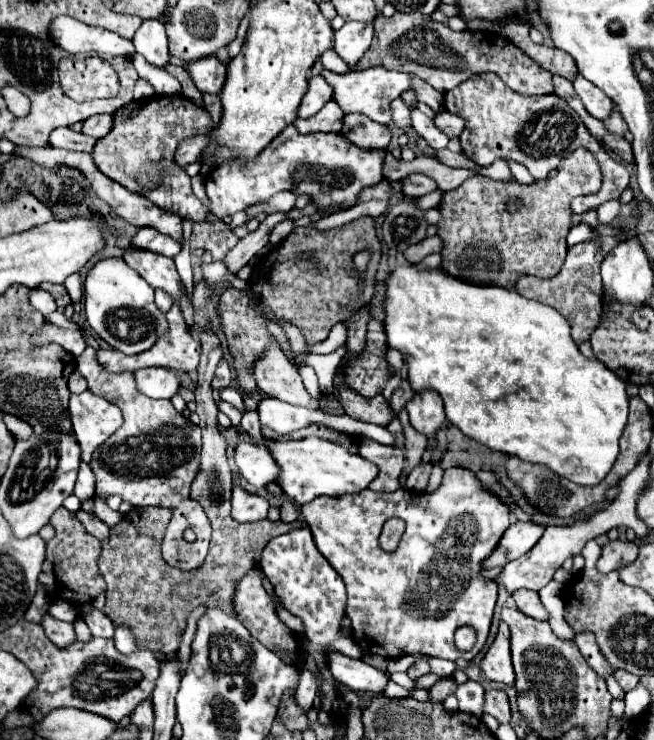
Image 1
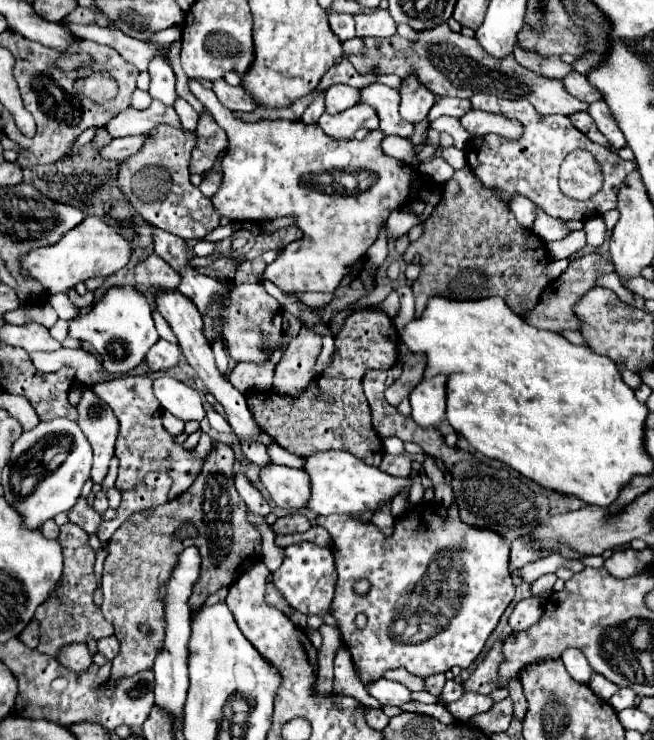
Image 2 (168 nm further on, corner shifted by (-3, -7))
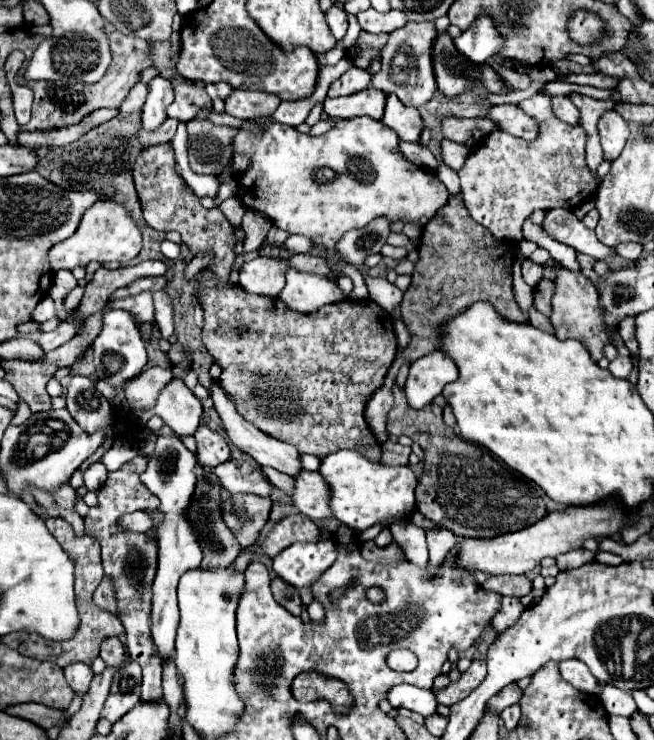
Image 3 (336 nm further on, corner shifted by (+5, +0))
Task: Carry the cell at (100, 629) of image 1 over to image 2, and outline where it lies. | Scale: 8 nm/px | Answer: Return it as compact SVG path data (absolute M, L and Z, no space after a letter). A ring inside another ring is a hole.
M106 636L98 640L98 652L102 652L108 660L112 660L118 652L118 638L116 636Z

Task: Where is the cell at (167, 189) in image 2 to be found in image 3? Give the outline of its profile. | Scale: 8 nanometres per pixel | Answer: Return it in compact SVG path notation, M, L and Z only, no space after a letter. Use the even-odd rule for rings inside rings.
M168 143L146 147L134 165L134 183L142 201L142 213L146 223L156 231L178 231L182 243L192 255L212 253L210 265L206 265L202 279L198 281L198 301L204 309L202 343L214 357L214 363L222 367L220 385L226 389L230 401L246 421L254 423L260 431L276 437L284 443L298 447L300 453L312 453L326 457L338 449L354 449L368 461L378 463L382 449L370 433L364 419L366 403L372 393L382 387L382 381L396 357L396 335L392 329L392 317L372 299L324 305L314 313L298 313L284 305L278 297L252 295L240 285L230 285L228 275L234 263L234 237L228 219L220 209L202 207L200 199L184 187L184 179L174 173L174 151Z

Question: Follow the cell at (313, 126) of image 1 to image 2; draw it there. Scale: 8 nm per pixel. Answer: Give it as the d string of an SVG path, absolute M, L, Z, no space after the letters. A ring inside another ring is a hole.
M356 104L340 114L322 114L318 120L318 126L336 140L348 140L354 138L354 132L358 128L376 130L378 128L378 116L376 112L366 104Z

